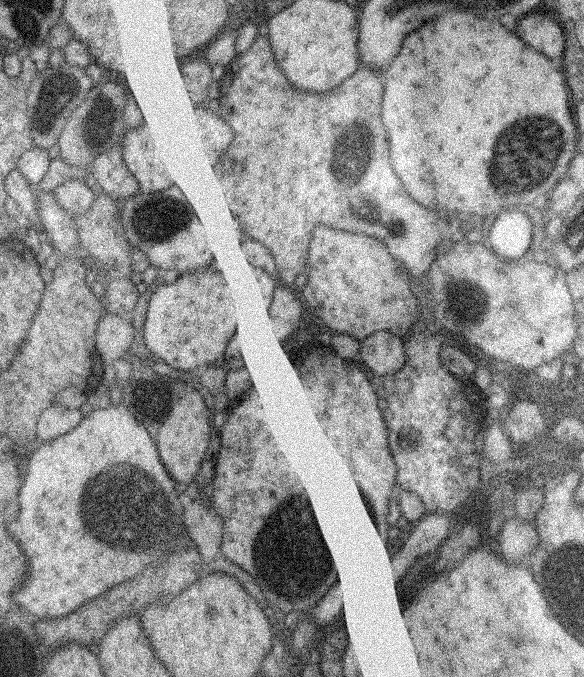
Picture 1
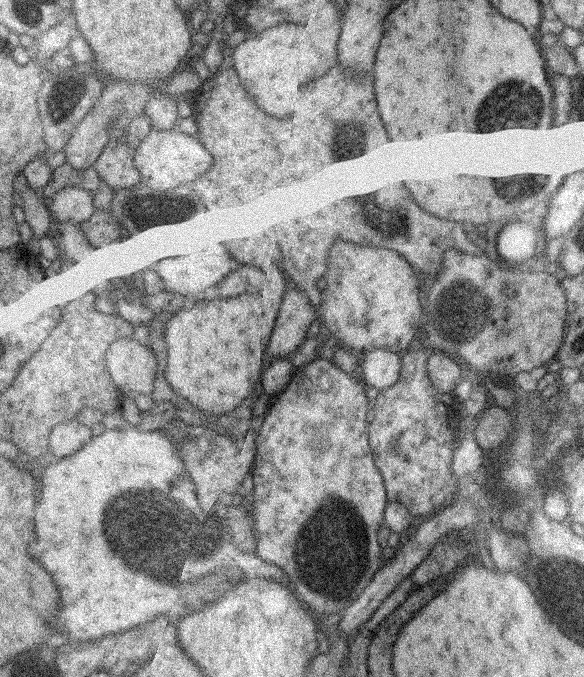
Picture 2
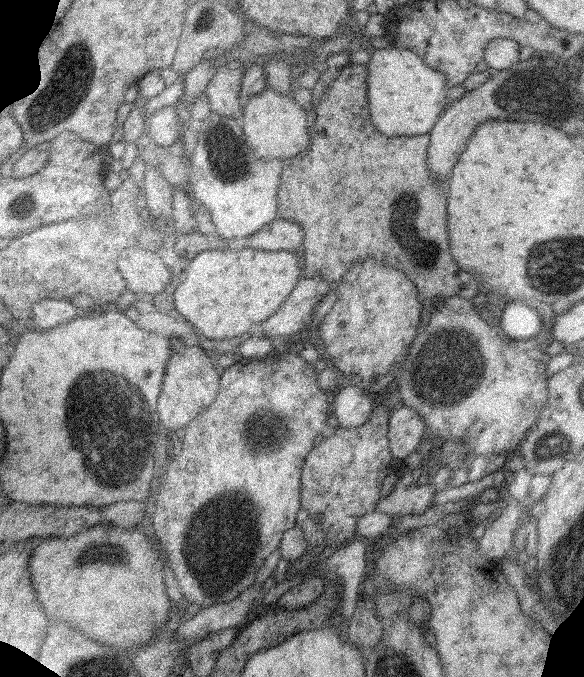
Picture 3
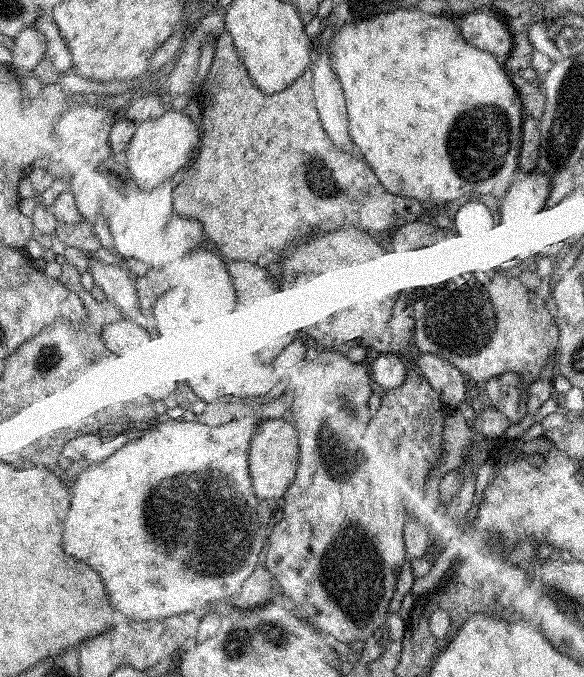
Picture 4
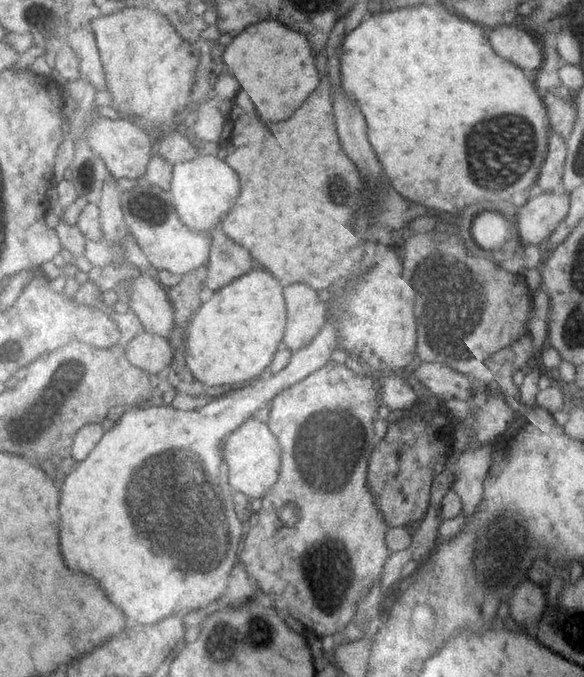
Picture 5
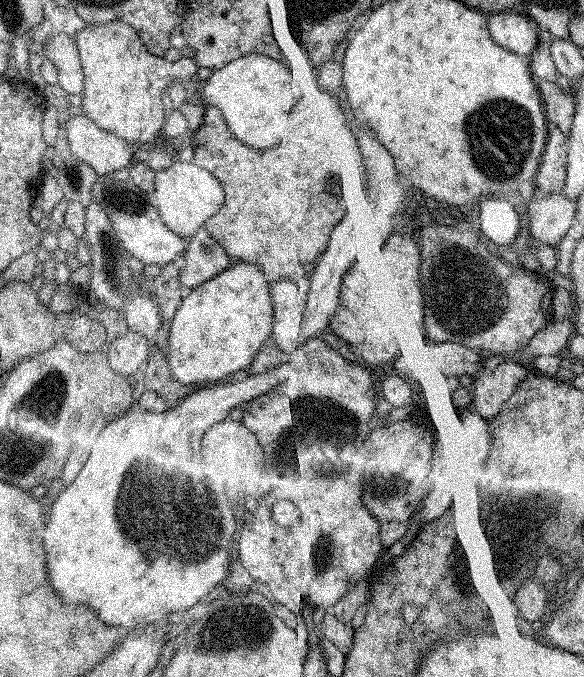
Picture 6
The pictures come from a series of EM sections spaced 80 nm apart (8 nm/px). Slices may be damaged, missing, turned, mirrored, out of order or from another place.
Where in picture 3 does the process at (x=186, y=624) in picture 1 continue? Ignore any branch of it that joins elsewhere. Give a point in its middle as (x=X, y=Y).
(x=102, y=583)

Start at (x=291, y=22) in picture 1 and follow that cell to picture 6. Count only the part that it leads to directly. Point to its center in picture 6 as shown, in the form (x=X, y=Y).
(x=256, y=94)

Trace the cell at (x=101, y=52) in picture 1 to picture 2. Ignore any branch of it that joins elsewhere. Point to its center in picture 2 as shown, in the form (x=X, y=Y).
(x=136, y=35)

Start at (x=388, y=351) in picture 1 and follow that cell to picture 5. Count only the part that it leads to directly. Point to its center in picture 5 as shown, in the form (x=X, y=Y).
(x=398, y=394)

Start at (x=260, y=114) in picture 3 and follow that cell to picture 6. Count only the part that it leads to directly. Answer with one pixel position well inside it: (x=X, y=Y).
(x=188, y=194)

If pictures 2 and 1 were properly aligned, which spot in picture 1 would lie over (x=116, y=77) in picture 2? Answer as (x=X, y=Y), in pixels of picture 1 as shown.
(x=109, y=80)

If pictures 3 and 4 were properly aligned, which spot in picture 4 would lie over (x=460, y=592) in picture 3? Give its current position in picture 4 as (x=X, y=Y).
(x=571, y=496)

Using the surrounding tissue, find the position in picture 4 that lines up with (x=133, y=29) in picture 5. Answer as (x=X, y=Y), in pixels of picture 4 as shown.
(x=99, y=9)

